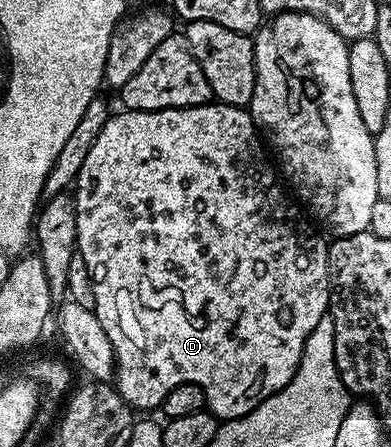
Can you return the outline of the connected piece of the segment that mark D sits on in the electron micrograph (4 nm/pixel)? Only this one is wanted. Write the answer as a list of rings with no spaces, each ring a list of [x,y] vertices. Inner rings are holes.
[[[211,100],[204,106],[181,106],[175,110],[123,109],[121,113],[122,114],[118,114],[118,112],[111,113],[110,118],[104,124],[104,128],[100,128],[100,136],[96,136],[96,144],[92,144],[92,148],[88,151],[88,156],[84,160],[84,165],[80,167],[78,179],[75,180],[72,187],[74,207],[76,208],[76,232],[78,233],[77,253],[84,256],[84,264],[88,264],[88,272],[94,281],[94,315],[98,317],[100,324],[104,328],[104,332],[108,334],[108,340],[112,342],[118,395],[135,411],[141,412],[141,410],[146,410],[142,412],[154,412],[161,407],[164,396],[168,396],[168,392],[172,392],[172,388],[176,388],[185,382],[191,382],[199,386],[204,392],[206,406],[215,418],[219,420],[242,418],[248,412],[252,412],[256,409],[266,398],[270,398],[273,394],[280,392],[288,385],[292,380],[292,376],[298,370],[300,360],[305,355],[308,336],[316,328],[316,324],[320,324],[322,317],[328,313],[330,304],[330,264],[328,261],[327,239],[322,239],[321,236],[302,219],[303,211],[299,209],[297,205],[294,205],[295,207],[290,206],[291,195],[284,189],[275,167],[272,165],[272,162],[272,167],[270,167],[270,162],[266,159],[265,152],[262,151],[263,139],[260,137],[259,127],[256,125],[254,117],[250,115],[249,109],[240,106],[229,106],[223,102]]]

